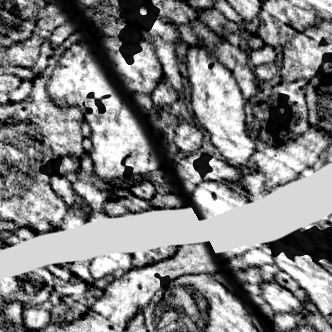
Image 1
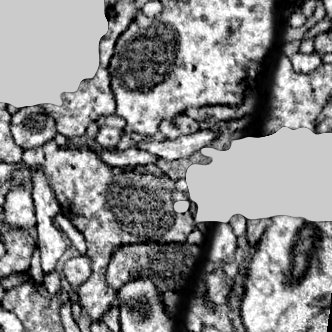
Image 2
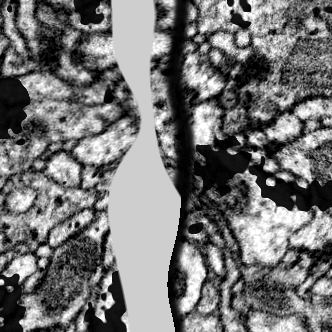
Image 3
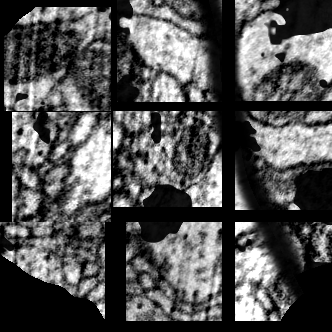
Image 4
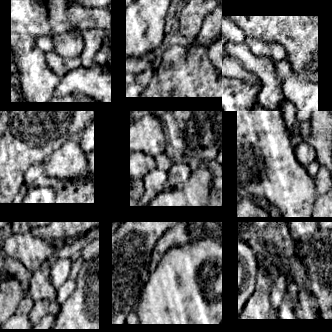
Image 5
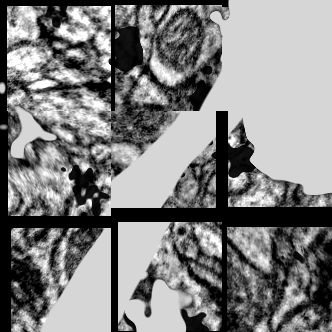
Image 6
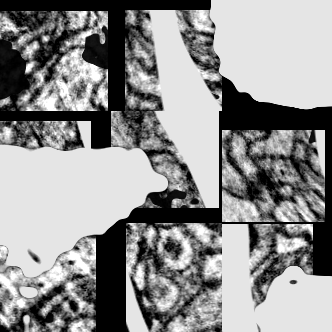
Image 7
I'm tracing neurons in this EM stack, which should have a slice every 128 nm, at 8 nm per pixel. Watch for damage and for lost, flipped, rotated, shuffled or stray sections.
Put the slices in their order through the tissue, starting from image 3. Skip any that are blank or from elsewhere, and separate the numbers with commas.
3, 5, 4, 1, 7, 6, 2

